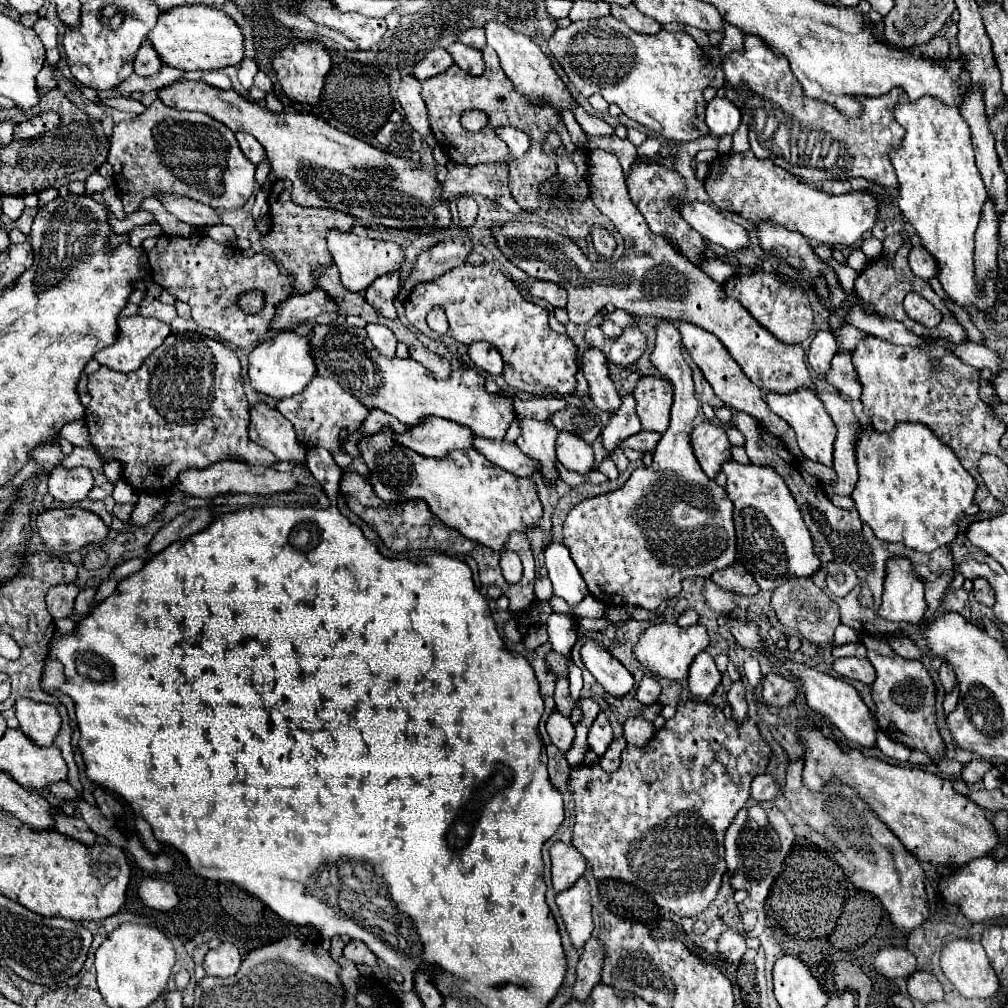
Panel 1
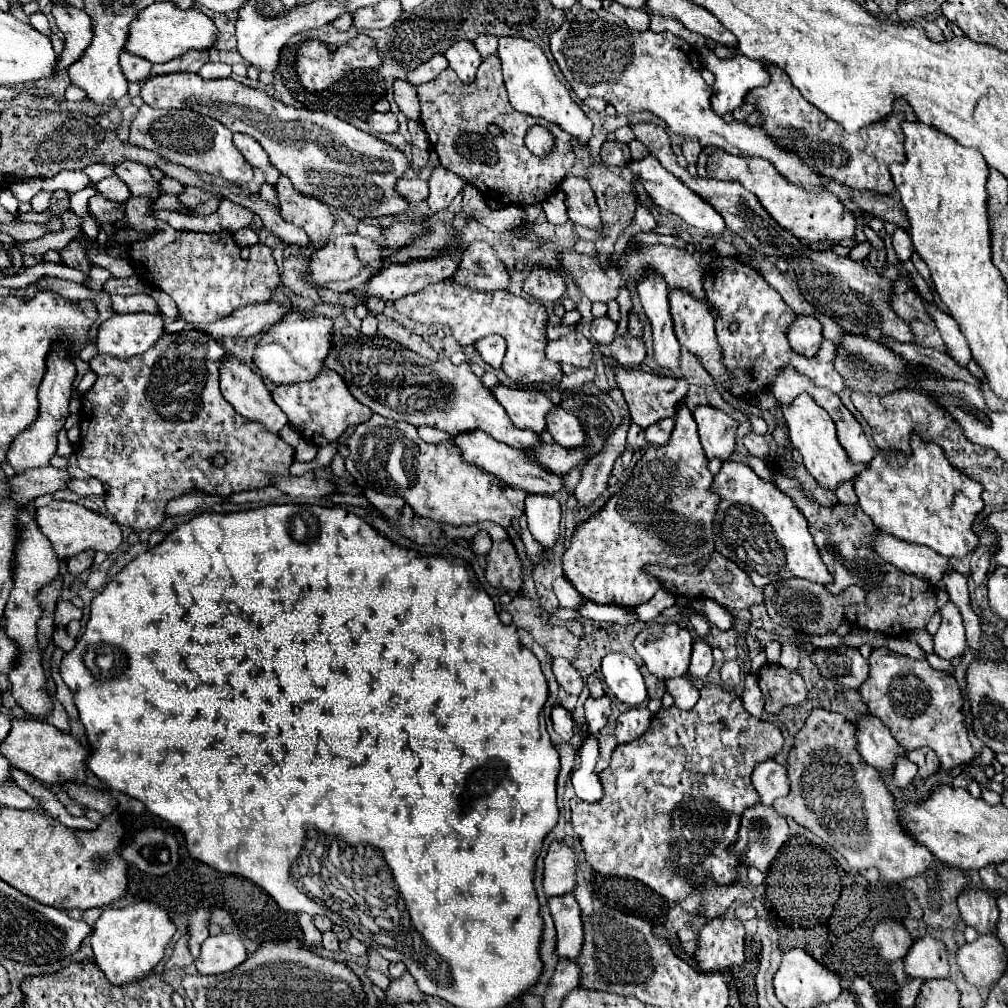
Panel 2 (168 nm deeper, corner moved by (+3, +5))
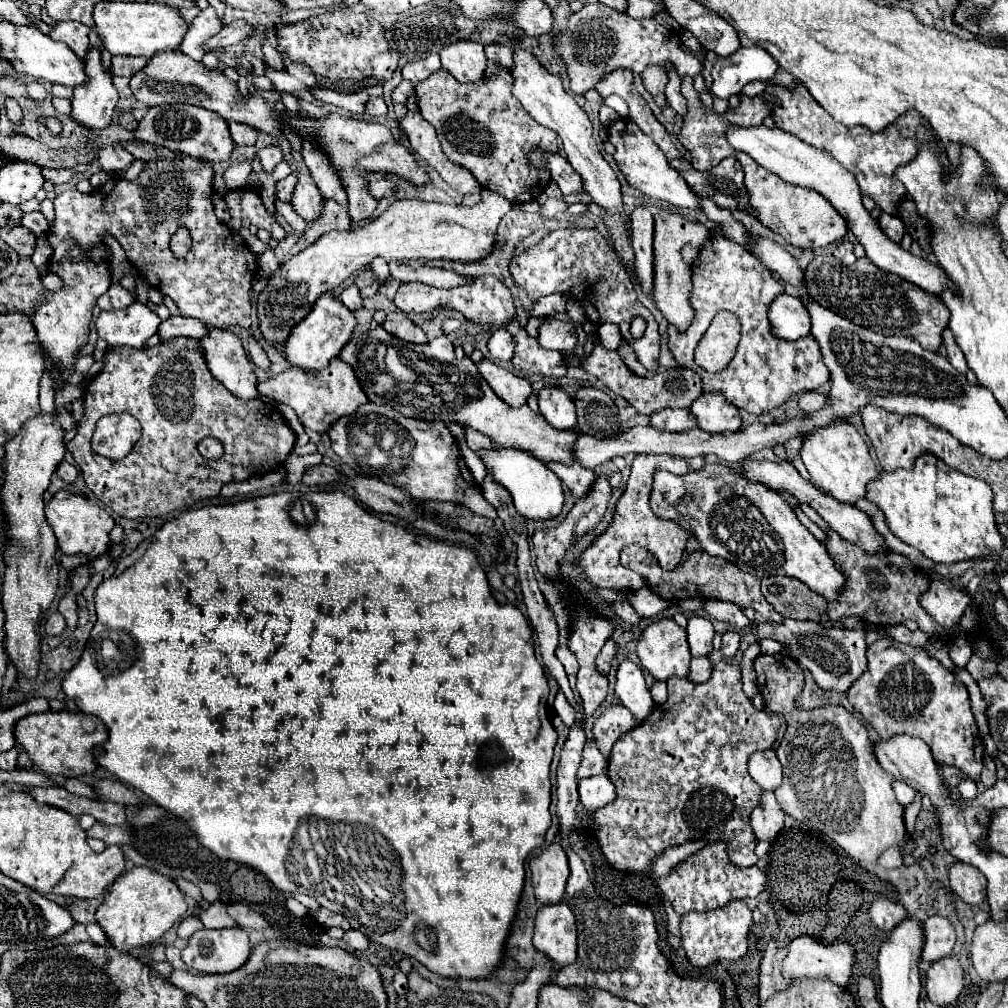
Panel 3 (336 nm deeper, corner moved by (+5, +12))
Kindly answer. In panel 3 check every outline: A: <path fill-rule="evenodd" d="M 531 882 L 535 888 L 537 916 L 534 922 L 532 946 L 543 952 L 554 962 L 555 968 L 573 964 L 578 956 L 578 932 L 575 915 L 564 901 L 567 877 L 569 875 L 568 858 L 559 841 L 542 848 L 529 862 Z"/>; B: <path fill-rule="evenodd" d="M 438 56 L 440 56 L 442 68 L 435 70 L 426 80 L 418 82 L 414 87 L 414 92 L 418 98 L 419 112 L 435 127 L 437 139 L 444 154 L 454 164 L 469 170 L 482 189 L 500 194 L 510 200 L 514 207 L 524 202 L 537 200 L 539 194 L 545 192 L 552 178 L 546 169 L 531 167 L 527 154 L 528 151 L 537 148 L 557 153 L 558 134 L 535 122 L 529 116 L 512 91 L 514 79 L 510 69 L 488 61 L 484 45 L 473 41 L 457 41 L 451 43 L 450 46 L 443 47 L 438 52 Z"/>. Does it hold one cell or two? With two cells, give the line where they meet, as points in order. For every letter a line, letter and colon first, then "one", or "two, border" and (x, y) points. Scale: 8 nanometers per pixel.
A: two, border (563, 901), (557, 904), (540, 905), (538, 907)
B: two, border (488, 61), (483, 75), (477, 81), (457, 81), (442, 66)

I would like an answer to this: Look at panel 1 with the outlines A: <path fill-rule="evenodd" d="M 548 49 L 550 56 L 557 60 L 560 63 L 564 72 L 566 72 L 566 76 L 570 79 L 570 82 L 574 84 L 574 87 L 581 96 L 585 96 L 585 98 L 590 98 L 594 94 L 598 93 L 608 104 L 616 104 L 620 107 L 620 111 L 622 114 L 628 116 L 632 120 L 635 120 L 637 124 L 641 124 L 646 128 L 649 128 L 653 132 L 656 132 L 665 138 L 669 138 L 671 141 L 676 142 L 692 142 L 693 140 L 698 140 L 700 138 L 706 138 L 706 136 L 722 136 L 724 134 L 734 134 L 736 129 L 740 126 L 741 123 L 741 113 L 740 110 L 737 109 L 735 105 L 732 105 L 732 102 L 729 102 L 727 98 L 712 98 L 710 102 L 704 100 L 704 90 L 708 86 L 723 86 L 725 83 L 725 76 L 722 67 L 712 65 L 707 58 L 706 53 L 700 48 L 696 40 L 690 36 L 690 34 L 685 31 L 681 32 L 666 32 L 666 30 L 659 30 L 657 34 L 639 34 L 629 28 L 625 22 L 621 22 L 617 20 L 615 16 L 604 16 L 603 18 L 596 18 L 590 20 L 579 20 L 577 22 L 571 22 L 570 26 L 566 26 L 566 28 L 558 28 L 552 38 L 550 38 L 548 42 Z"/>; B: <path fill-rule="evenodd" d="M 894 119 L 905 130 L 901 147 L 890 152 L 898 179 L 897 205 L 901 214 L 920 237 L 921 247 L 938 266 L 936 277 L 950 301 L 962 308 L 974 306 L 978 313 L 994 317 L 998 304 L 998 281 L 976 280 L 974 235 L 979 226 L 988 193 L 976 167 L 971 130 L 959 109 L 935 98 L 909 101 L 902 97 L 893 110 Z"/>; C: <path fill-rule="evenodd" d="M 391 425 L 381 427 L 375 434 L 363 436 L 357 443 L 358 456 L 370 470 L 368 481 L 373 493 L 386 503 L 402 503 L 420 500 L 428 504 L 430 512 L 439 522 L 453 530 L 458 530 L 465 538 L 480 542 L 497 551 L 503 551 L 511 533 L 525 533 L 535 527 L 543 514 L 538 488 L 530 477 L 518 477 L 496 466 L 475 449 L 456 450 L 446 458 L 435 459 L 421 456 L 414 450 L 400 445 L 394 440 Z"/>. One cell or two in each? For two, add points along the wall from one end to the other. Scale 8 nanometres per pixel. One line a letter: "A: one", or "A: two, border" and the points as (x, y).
A: two, border (707, 102), (704, 120), (711, 134)
B: one
C: one

